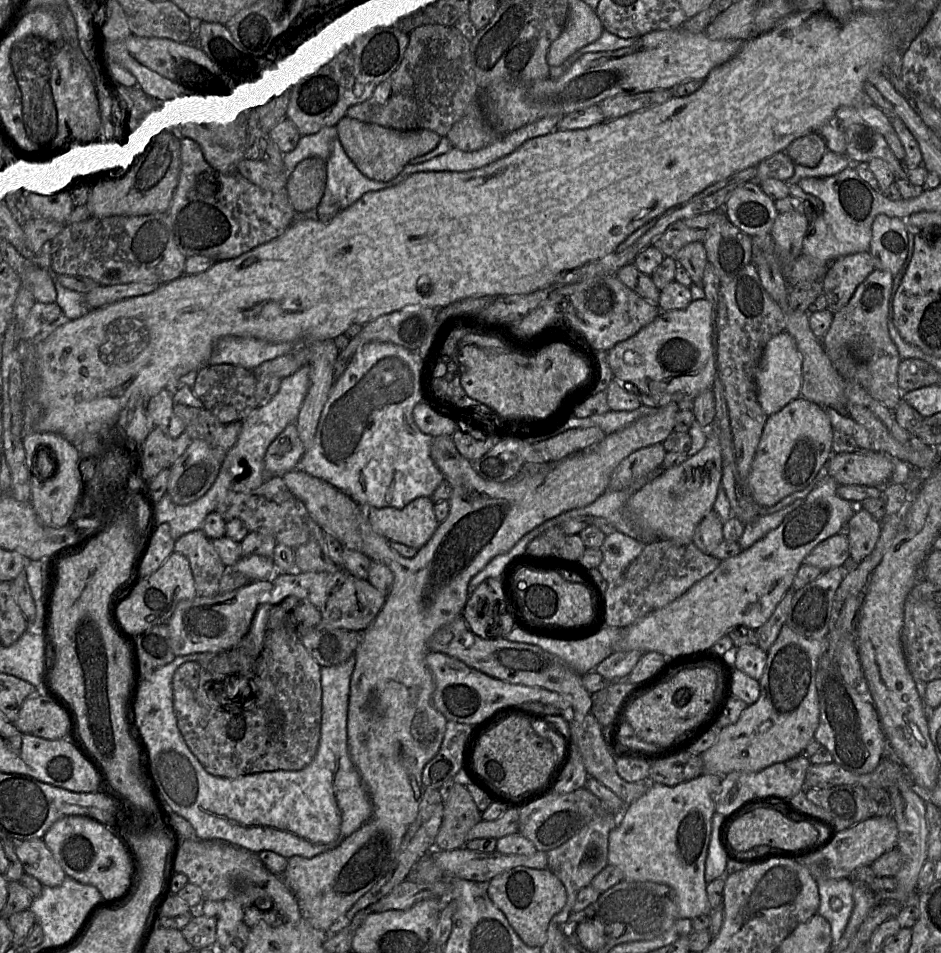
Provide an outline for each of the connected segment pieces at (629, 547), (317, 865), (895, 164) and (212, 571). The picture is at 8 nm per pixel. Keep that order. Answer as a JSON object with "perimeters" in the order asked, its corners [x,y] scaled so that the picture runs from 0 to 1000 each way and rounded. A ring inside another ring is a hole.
{"perimeters":[[[[657,557],[645,561],[638,575],[641,588],[635,594],[637,600],[646,612],[655,610],[681,581],[684,574],[684,569]]],[[[713,422],[707,426],[700,427],[699,431],[695,434],[690,434],[683,437],[670,445],[668,447],[645,456],[641,462],[635,465],[632,465],[622,471],[610,475],[593,485],[581,485],[588,486],[587,490],[581,495],[573,495],[571,498],[567,498],[563,502],[557,502],[556,504],[546,504],[544,501],[536,506],[527,505],[518,505],[511,502],[502,491],[501,485],[493,481],[488,473],[486,472],[480,458],[469,456],[460,460],[458,467],[458,480],[465,490],[465,492],[471,496],[472,502],[476,504],[479,508],[481,517],[478,527],[478,537],[473,547],[464,553],[458,566],[444,577],[443,581],[438,586],[431,586],[419,578],[414,573],[414,568],[408,562],[400,559],[391,545],[390,533],[385,533],[379,527],[377,527],[372,520],[366,517],[362,514],[359,514],[352,508],[345,506],[342,503],[336,502],[323,494],[310,493],[302,497],[301,505],[307,515],[325,532],[329,542],[351,562],[355,563],[358,568],[362,569],[368,575],[383,579],[391,583],[395,590],[403,590],[410,593],[418,601],[418,613],[411,623],[409,634],[401,647],[397,650],[395,655],[386,663],[385,673],[377,684],[378,695],[377,700],[372,714],[371,722],[371,732],[370,732],[370,750],[369,750],[369,781],[371,793],[380,808],[385,822],[388,825],[396,847],[396,853],[394,858],[385,866],[378,873],[373,875],[371,878],[366,880],[358,889],[355,891],[339,896],[333,900],[326,901],[319,898],[311,898],[306,901],[305,911],[299,919],[307,933],[311,936],[316,942],[318,952],[322,959],[322,962],[337,976],[341,978],[346,978],[351,972],[363,960],[366,960],[387,938],[389,938],[394,932],[396,932],[414,913],[417,910],[422,895],[427,887],[431,873],[434,872],[435,867],[441,860],[447,835],[451,829],[451,825],[447,821],[447,813],[452,803],[465,790],[468,783],[470,781],[472,770],[474,767],[474,761],[476,756],[468,748],[459,739],[459,729],[462,723],[462,717],[460,708],[456,703],[453,697],[453,688],[456,685],[454,680],[455,672],[460,667],[460,665],[467,661],[469,658],[479,654],[485,647],[491,645],[493,636],[498,627],[497,614],[501,608],[508,602],[515,594],[526,584],[535,582],[541,579],[546,572],[561,558],[575,551],[579,547],[589,544],[595,540],[598,537],[621,532],[630,526],[632,526],[637,520],[639,520],[646,511],[648,502],[651,494],[657,489],[657,487],[671,475],[691,468],[697,465],[704,465],[713,453],[715,453],[717,446],[717,438],[721,431],[723,430],[722,425],[718,422]],[[395,740],[400,741],[403,746],[402,753],[397,753],[395,749]]],[[[904,130],[896,135],[899,162],[905,171],[922,171],[933,166],[939,168],[950,183],[960,210],[974,206],[980,198],[971,195],[964,186],[964,176],[945,155],[940,143],[917,130]]],[[[211,555],[201,558],[185,571],[185,579],[197,583],[203,595],[209,625],[227,625],[240,595],[230,580],[225,568]]]]}

